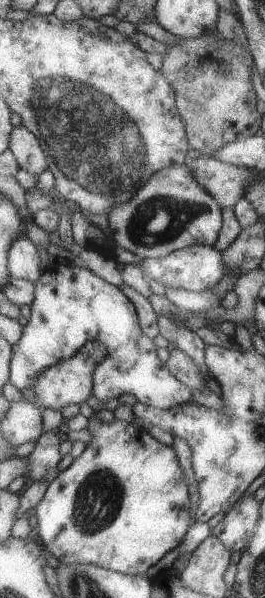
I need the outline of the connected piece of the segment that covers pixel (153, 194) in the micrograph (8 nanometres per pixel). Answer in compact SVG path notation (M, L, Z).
M187 164L155 173L129 199L115 203L109 215L113 242L142 259L162 259L191 245L215 245L223 230L219 201L193 177Z

